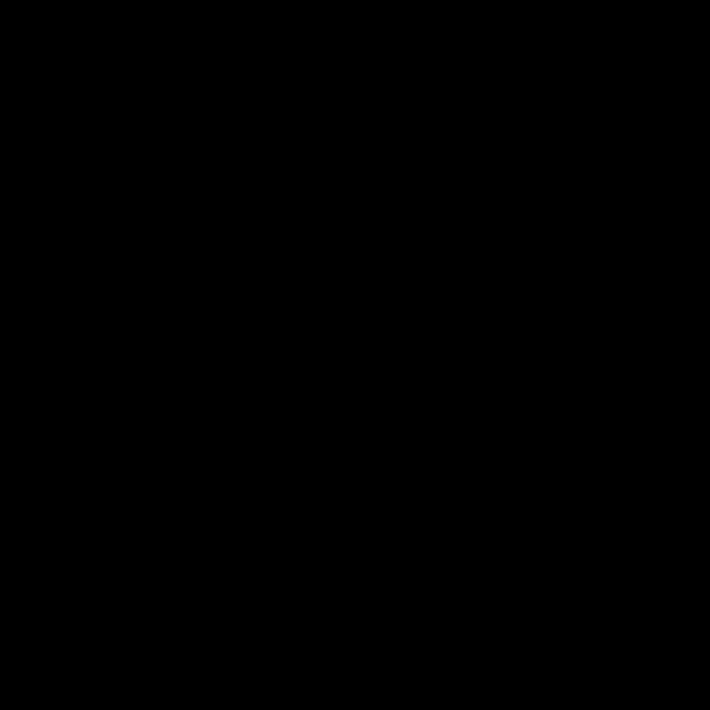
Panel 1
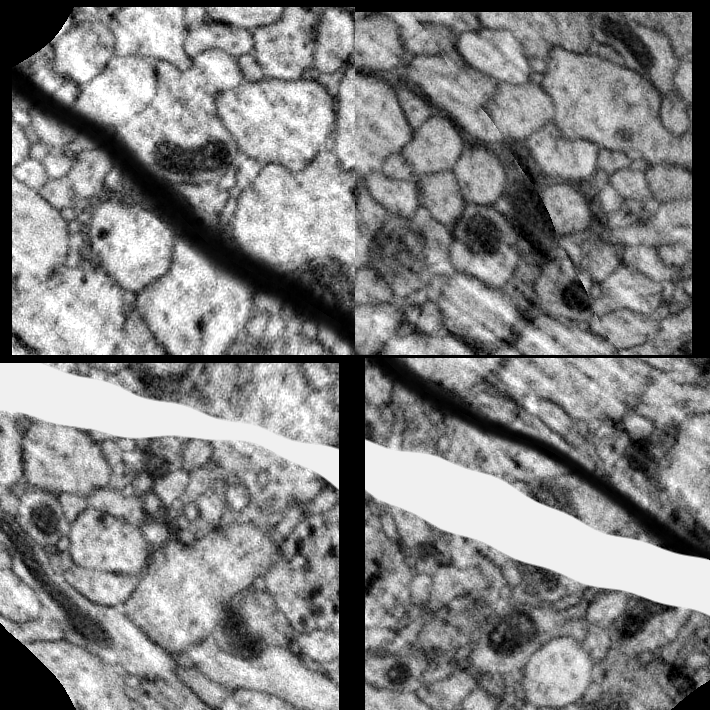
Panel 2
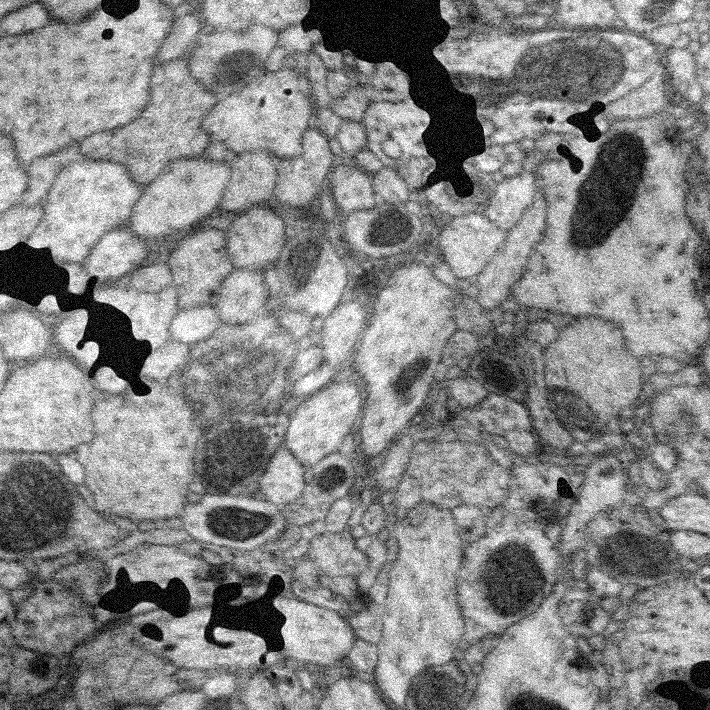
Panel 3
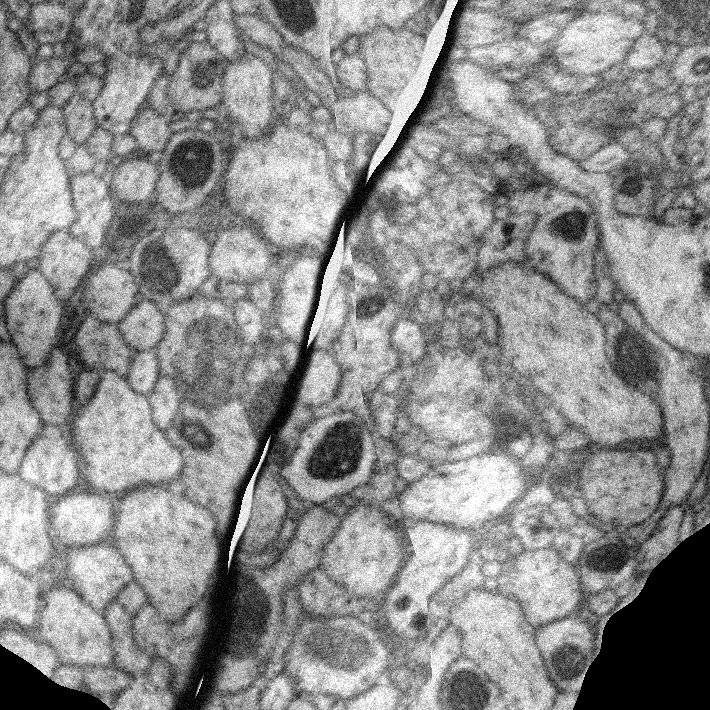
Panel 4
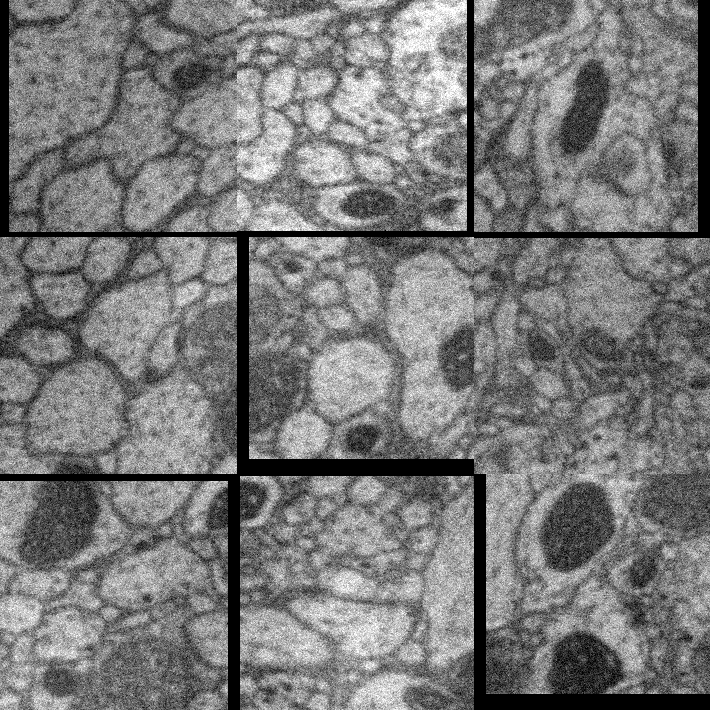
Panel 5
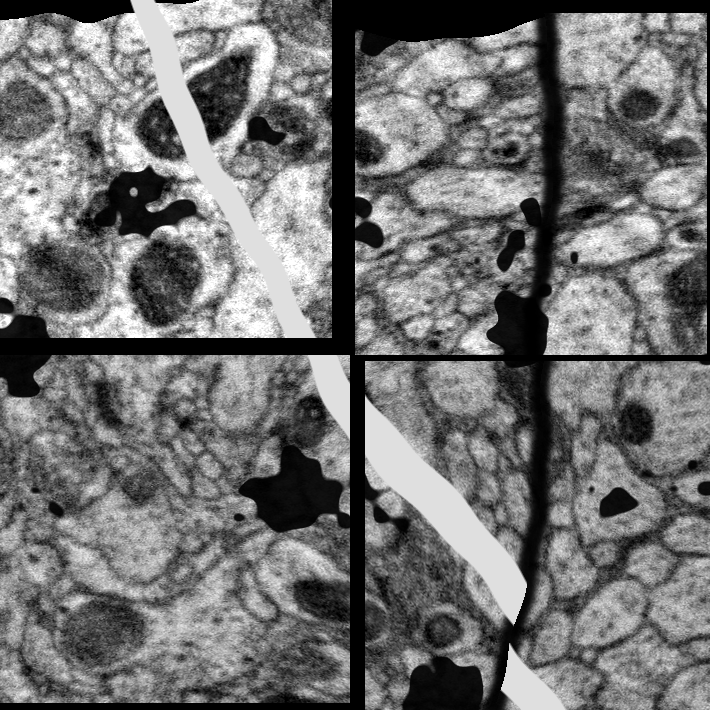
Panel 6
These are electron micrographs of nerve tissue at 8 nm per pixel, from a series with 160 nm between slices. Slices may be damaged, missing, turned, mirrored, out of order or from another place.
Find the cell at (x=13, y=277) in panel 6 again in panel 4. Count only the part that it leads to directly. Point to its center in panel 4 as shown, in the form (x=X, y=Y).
(x=648, y=55)

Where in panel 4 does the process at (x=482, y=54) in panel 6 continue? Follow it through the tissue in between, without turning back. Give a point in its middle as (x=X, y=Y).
(x=684, y=403)

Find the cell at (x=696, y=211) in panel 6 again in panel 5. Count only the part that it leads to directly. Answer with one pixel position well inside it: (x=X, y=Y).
(x=82, y=596)

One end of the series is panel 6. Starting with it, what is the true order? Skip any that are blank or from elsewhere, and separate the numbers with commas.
6, 5, 3, 4, 2

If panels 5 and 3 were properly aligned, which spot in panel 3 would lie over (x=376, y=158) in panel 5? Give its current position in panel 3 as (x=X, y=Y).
(x=391, y=191)

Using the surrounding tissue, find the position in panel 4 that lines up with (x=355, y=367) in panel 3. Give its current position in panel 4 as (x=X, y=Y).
(x=292, y=269)

